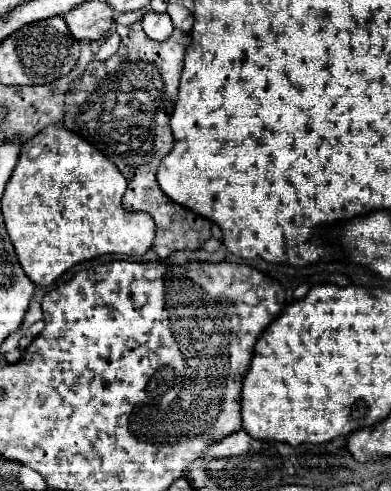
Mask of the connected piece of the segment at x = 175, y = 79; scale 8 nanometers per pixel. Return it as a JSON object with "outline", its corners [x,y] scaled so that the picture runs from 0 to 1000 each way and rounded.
{"outline":[[[358,43],[332,51],[332,59],[338,59],[332,71],[322,79],[312,79],[307,100],[286,116],[276,116],[271,124],[246,124],[246,120],[230,124],[215,153],[184,169],[179,185],[169,189],[169,206],[164,206],[164,230],[169,230],[164,259],[189,267],[225,291],[235,291],[256,312],[266,312],[312,348],[312,356],[327,369],[327,385],[312,401],[312,418],[327,430],[373,430],[394,442],[404,483],[394,487],[389,507],[404,523],[430,523],[435,515],[465,511],[465,507],[501,511],[522,499],[522,491],[532,491],[542,483],[542,470],[537,470],[542,450],[445,413],[435,401],[425,401],[425,393],[404,381],[404,369],[399,369],[404,336],[445,299],[445,275],[435,267],[435,234],[445,226],[445,210],[450,210],[450,193],[455,193],[481,67],[465,67],[450,59],[430,84],[399,88],[368,67]]]}

